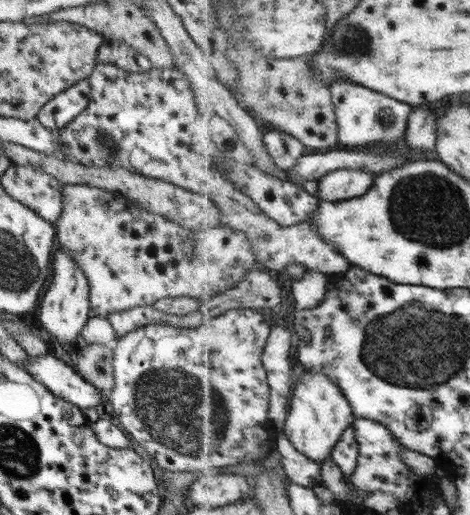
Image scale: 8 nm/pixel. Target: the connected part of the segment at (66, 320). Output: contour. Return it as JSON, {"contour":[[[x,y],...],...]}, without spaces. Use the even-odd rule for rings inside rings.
{"contour":[[[59,248],[53,257],[54,260],[50,261],[52,281],[42,293],[40,307],[38,307],[38,319],[41,323],[41,331],[48,338],[54,337],[68,348],[70,344],[74,343],[76,335],[81,332],[82,326],[87,320],[89,285],[86,277],[82,275],[82,271],[76,269],[72,256]]]}

